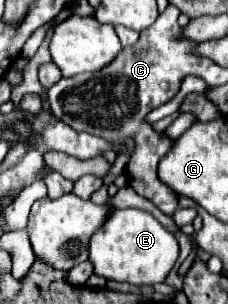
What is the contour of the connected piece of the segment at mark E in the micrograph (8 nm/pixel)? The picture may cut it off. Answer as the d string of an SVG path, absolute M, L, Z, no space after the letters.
M111 203L109 205L109 217L105 223L91 235L91 249L89 249L89 261L93 263L93 273L101 275L105 279L113 281L125 281L131 285L153 285L163 283L167 273L173 269L173 263L179 257L179 245L173 233L169 233L151 213L141 209L117 209Z

